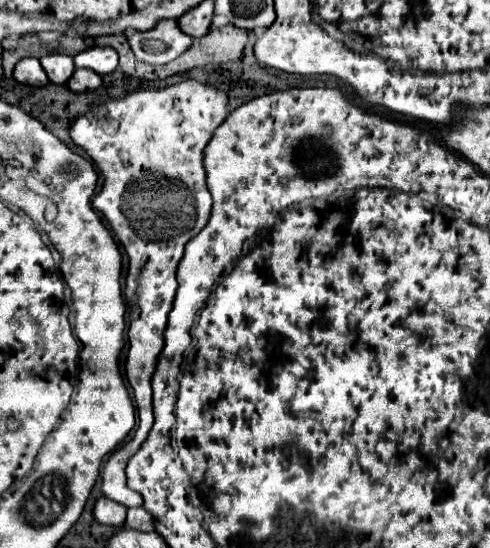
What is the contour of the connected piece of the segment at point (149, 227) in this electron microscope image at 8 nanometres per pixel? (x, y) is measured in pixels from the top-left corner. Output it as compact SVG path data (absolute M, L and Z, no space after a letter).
M182 81L164 89L146 89L122 99L112 99L78 117L70 131L72 141L84 149L104 175L104 187L94 197L92 205L108 219L119 243L126 249L130 273L136 269L136 273L128 277L134 279L134 285L126 289L126 299L132 309L124 369L134 389L138 429L128 443L110 455L102 471L102 493L126 507L142 507L144 503L140 493L126 485L126 463L140 449L154 425L150 381L164 347L168 313L172 311L178 287L176 267L184 255L186 243L204 229L210 217L212 197L206 187L202 159L204 147L226 115L228 95L224 91L198 81Z

